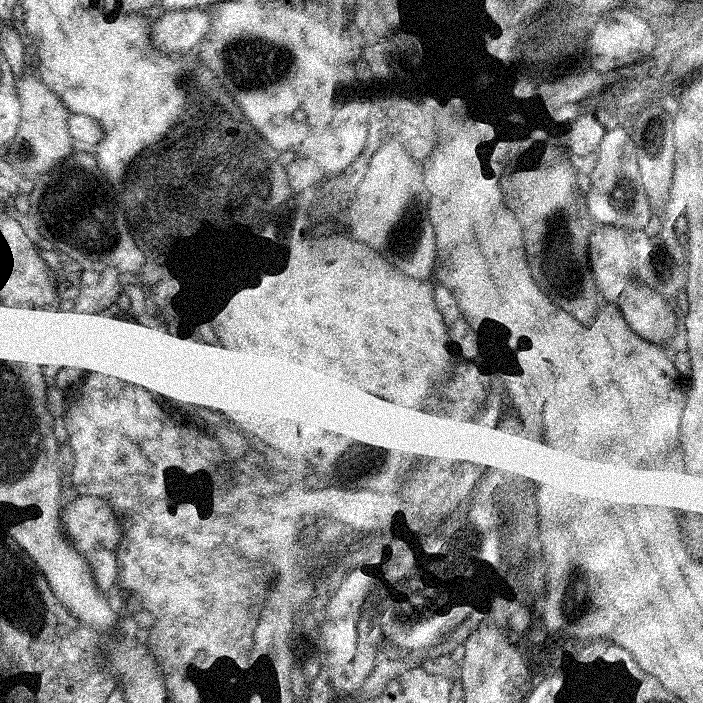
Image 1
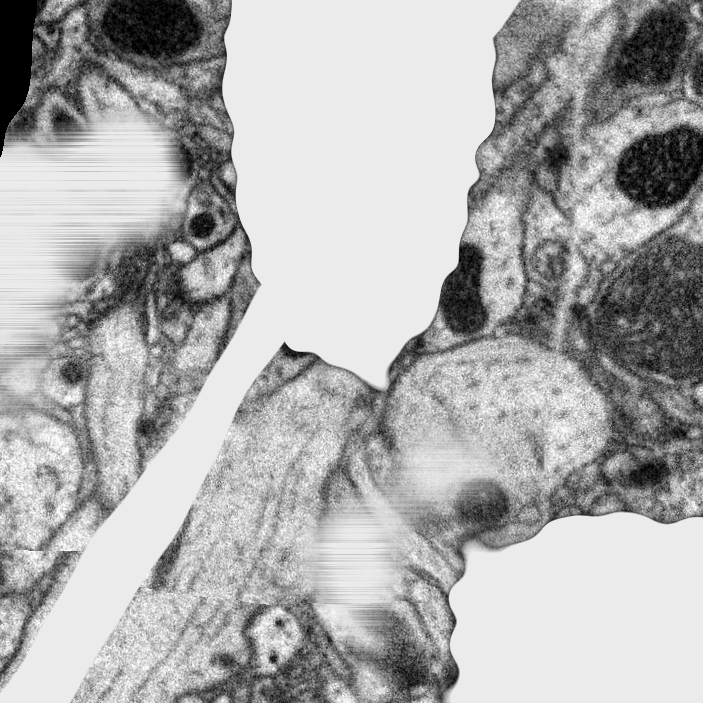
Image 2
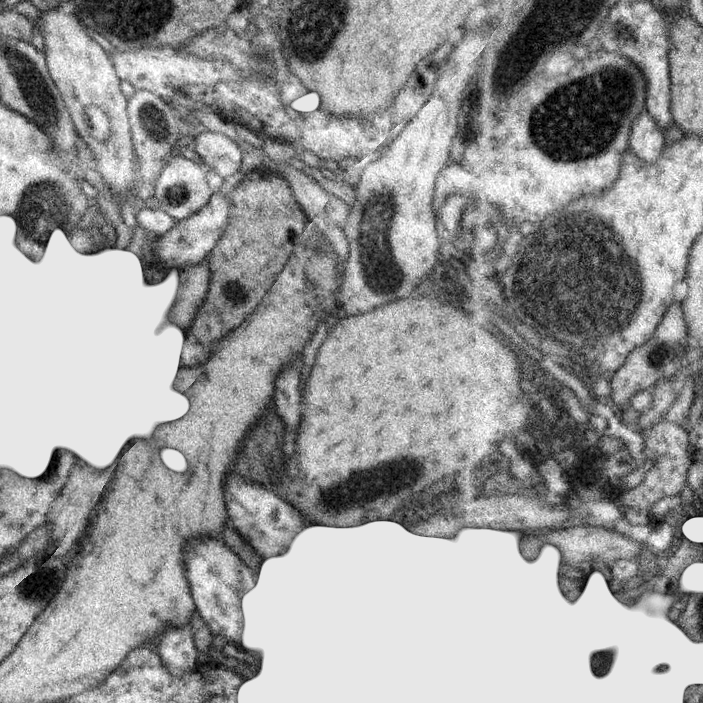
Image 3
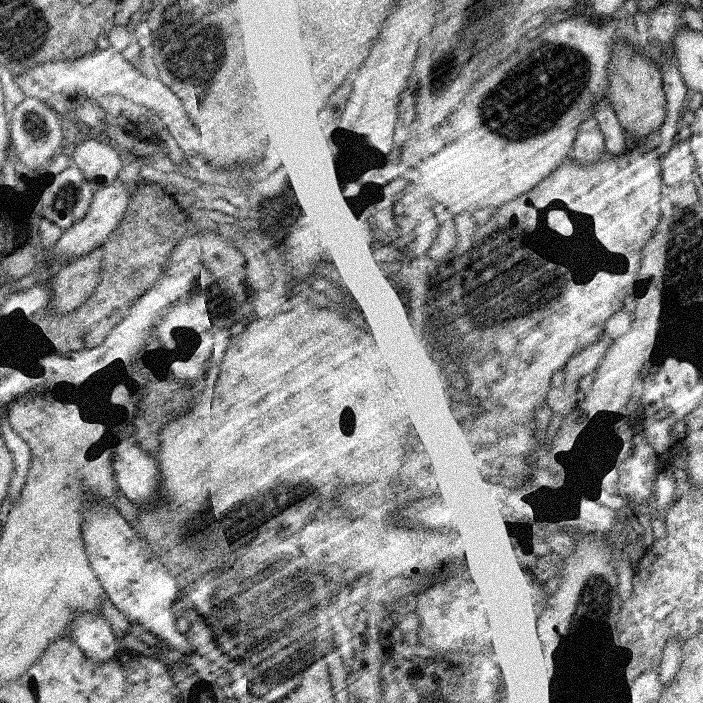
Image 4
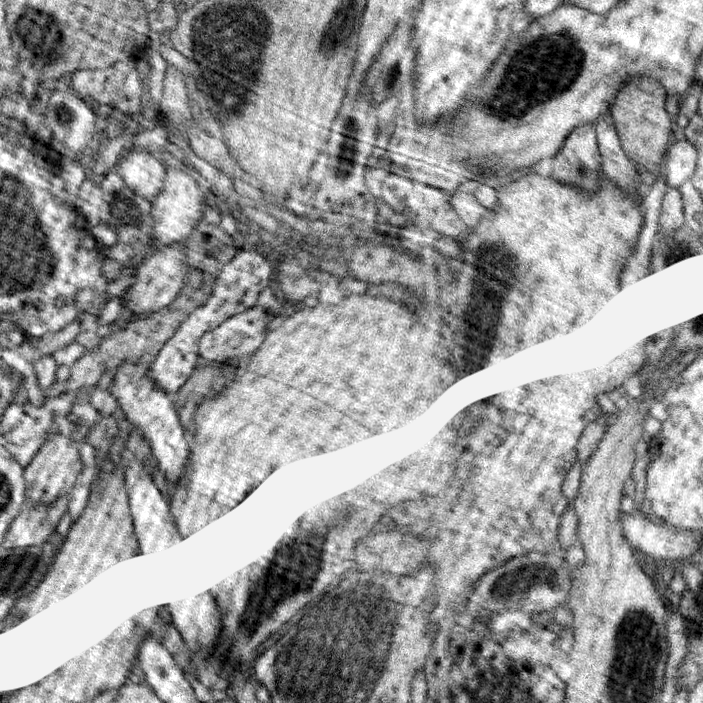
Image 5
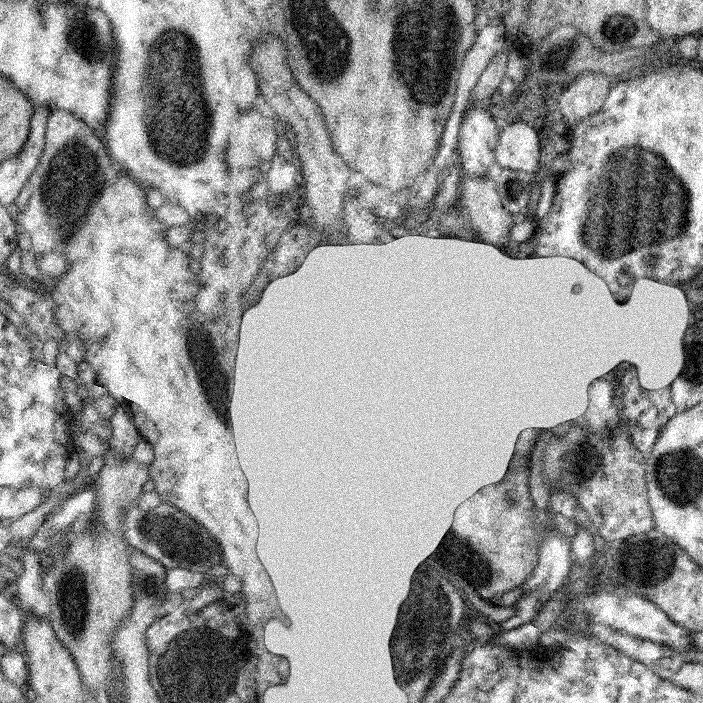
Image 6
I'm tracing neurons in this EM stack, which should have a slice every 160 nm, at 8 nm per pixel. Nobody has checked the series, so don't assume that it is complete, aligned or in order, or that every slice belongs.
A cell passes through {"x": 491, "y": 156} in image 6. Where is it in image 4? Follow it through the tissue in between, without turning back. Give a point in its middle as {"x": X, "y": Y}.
{"x": 105, "y": 209}

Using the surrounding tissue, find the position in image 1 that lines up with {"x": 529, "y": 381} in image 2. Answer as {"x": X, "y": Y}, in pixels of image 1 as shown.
{"x": 313, "y": 290}

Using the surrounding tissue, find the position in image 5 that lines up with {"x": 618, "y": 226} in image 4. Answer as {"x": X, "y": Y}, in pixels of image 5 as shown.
{"x": 609, "y": 225}

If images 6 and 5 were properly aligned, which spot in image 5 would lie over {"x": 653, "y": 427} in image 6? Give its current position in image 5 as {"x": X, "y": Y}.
{"x": 12, "y": 459}

